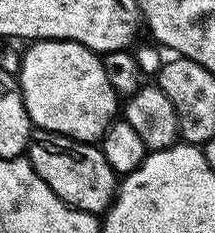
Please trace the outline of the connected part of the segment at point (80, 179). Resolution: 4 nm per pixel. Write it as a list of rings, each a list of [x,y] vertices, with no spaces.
[[[37,129],[32,132],[27,158],[35,173],[51,185],[51,193],[55,193],[55,197],[62,199],[67,206],[100,216],[113,204],[119,177],[111,165],[107,165],[107,157],[103,157],[100,146]]]

